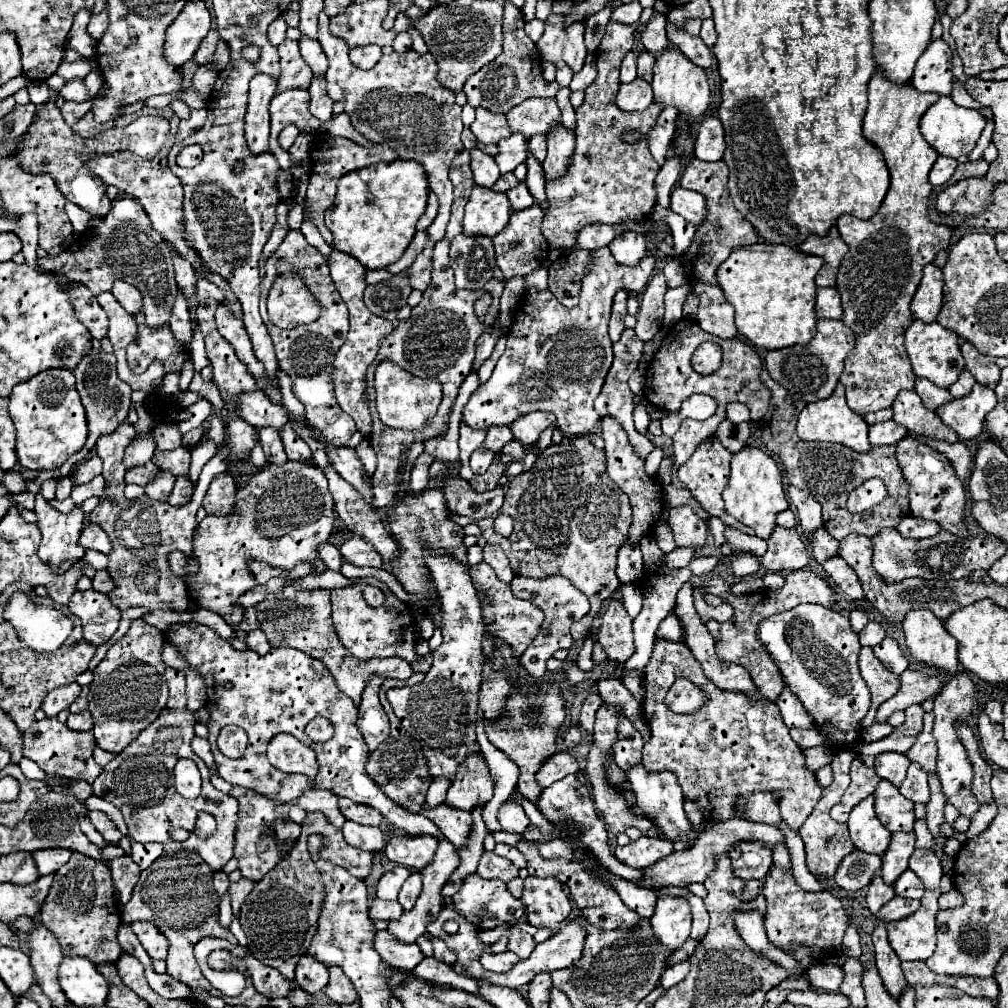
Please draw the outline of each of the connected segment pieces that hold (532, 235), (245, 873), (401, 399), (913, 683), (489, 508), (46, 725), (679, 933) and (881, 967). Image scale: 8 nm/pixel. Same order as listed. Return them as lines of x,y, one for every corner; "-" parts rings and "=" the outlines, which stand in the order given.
532,205
530,209
522,209
510,215
508,225
492,239
494,241
494,249
496,249
496,261
498,261
498,269
504,273
506,279
512,277
520,277
520,275
528,275
534,269
542,267
548,261
548,245
546,239
542,237
540,225
542,225
542,209
538,205
=
232,787
230,795
240,805
240,809
238,809
238,831
234,833
234,857
238,859
238,869
240,869
242,877
250,879
252,883
258,883
282,859
282,853
278,851
278,845
276,845
274,837
272,835
262,837
262,833
268,829
268,825
276,817
288,817
288,809
294,803
278,805
278,803
270,801
268,797
262,797
260,793
254,793
250,789
240,789
240,787
=
390,359
382,361
374,373
374,389
376,389
376,407
384,425
392,429
414,431
420,429
428,419
436,415
436,409
442,399
442,385
432,379
412,377
402,367
394,365
=
906,669
906,673
900,675
900,681
902,681
900,691
878,707
878,723
884,723
894,711
904,711
910,705
922,703
942,693
942,683
936,677
928,677
926,673
920,671
=
442,477
438,481
438,487
444,493
444,499
446,499
450,513
466,515
472,519
484,519
484,517
494,515
502,507
502,501
504,501
502,487
496,487
486,493
476,493
460,477
454,477
448,481
446,481
446,477
=
56,717
34,721
34,725
30,725
30,729
22,733
22,741
24,741
24,747
22,747
24,757
32,759
50,777
82,779
82,781
94,783
98,773
102,771
102,767
92,757
92,749
96,747
94,735
90,731
86,733
72,731
64,723
60,723
=
658,895
656,911
652,915
652,929
658,941
668,949
680,949
690,937
692,913
686,897
=
876,921
876,929
872,933
872,941
876,947
876,967
880,971
882,983
886,987
886,991
898,999
904,989
908,987
908,981
900,969
900,959
894,953
894,949
890,949
890,943
886,939
886,921

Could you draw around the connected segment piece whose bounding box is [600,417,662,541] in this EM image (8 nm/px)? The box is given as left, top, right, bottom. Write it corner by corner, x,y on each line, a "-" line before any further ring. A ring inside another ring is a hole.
602,417
600,423
602,423
602,437
606,441
604,449
606,449
608,475
630,497
630,505
634,511
634,523
630,527
630,539
640,541
642,537
646,537
652,531
650,519
662,511
662,485
644,473
644,459
634,453
634,447
630,445
622,425
618,421
614,421
614,417

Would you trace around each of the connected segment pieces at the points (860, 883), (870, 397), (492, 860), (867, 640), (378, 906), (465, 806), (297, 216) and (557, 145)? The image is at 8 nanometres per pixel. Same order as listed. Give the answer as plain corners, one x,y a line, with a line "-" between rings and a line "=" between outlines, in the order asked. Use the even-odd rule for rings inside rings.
854,851
844,857
842,865
836,871
836,885
846,891
858,891
872,881
876,869
880,869
882,859
878,855
870,855
864,851
=
874,73
868,85
868,109
864,117
864,139
872,145
876,145
884,159
888,161
890,171
890,189
888,195
880,207
880,211
868,219
856,219
854,215
842,215
838,219
838,231
840,237
850,247
848,255
842,259
840,269
836,273
836,289
842,297
842,323
848,325
854,331
856,343
854,349
844,359
844,370
840,375
840,383
846,387
846,401
848,407
860,415
870,411
880,411
884,407
890,407
902,389
914,389
914,373
904,349
904,333
912,325
912,313
910,313
910,301
916,293
916,287
922,279
924,265
932,263
936,253
944,251
950,245
952,231
942,225
934,225
928,219
928,195
932,191
932,185
928,181
928,173
938,159
938,153
926,143
918,129
920,117
926,113
930,105
938,101
938,95
934,93
916,93
910,85
894,85
888,79
882,77
882,73
=
484,853
476,871
480,877
484,879
502,879
502,881
512,881
518,877
520,869
516,865
512,865
508,859
498,857
496,853
=
870,621
870,623
860,631
860,643
862,643
862,645
870,645
870,647
876,647
878,643
882,643
884,637
886,637
886,631
884,631
882,625
876,623
876,621
=
374,899
370,907
370,919
382,919
382,921
392,921
402,915
402,905
398,901
382,901
=
470,755
466,763
458,769
458,775
448,789
444,803
454,805
454,809
472,811
478,805
486,805
492,793
494,783
490,779
486,761
480,755
=
294,205
290,209
290,215
288,215
288,223
290,223
290,229
300,229
304,221
304,211
302,211
302,205
=
558,125
548,133
548,155
542,163
546,171
546,179
554,181
566,175
570,167
570,157
574,155
574,133
568,131
564,125

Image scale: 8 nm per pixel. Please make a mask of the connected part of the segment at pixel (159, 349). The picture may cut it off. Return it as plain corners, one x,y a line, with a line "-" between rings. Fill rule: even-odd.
144,311
134,315
138,323
138,335
128,347
128,365
132,373
144,373
152,361
162,361
166,373
182,373
184,361
190,357
188,349
182,349
174,335
170,333
170,325
166,323
162,329
150,329
144,321

